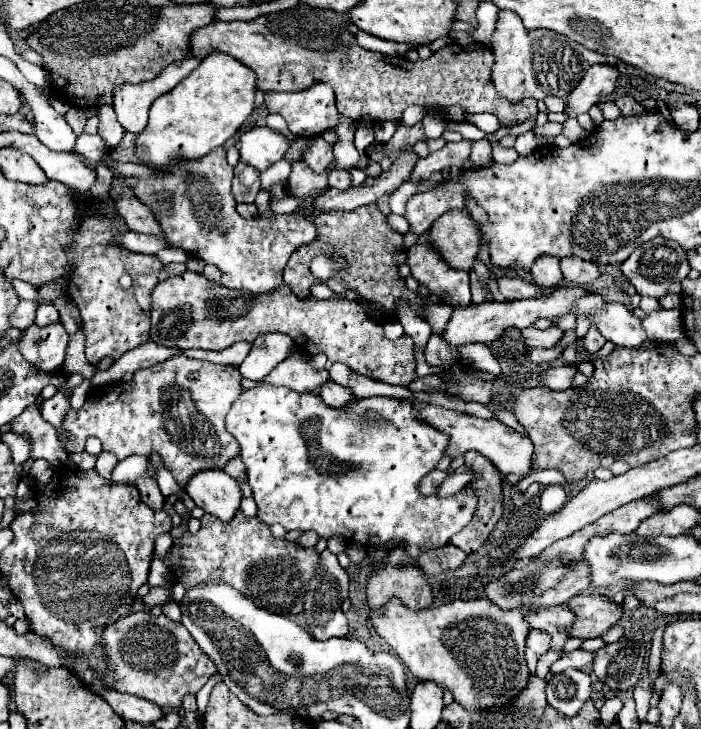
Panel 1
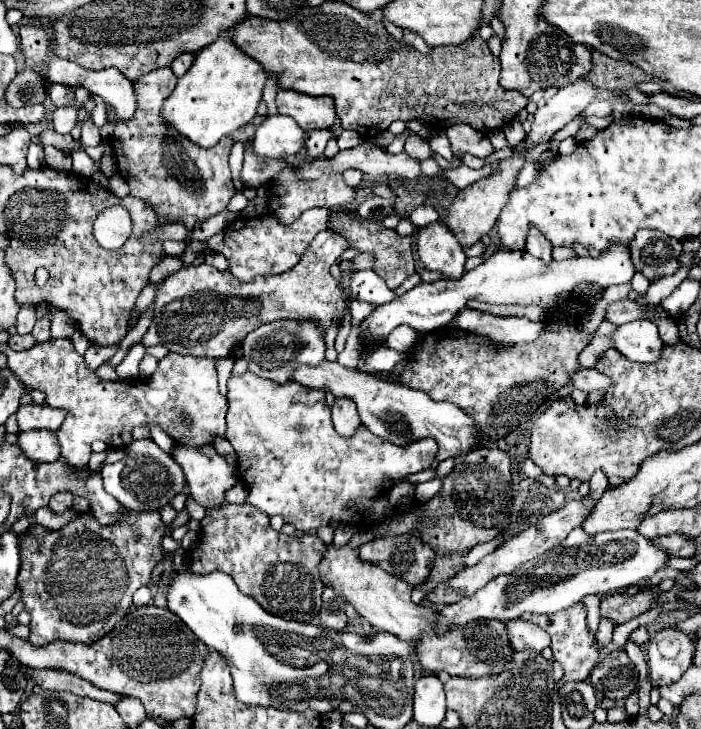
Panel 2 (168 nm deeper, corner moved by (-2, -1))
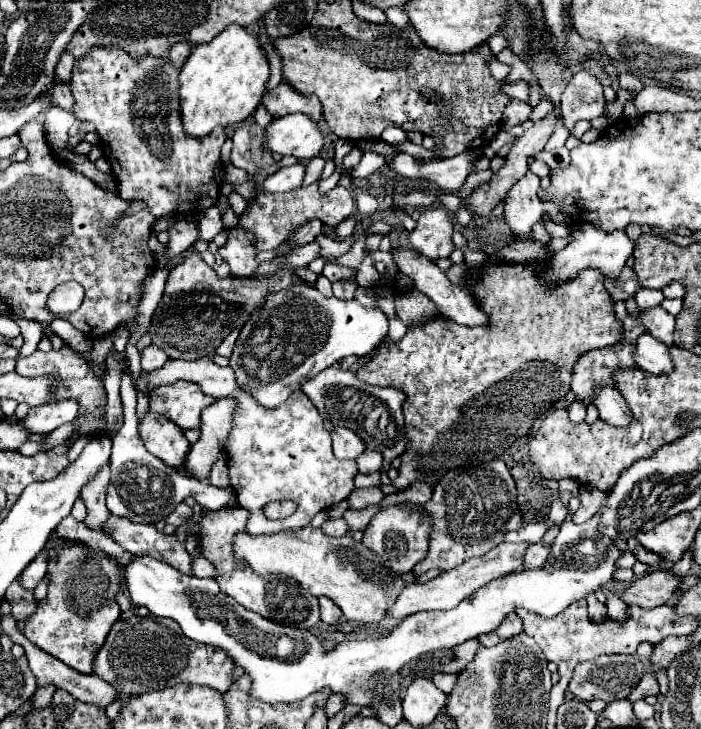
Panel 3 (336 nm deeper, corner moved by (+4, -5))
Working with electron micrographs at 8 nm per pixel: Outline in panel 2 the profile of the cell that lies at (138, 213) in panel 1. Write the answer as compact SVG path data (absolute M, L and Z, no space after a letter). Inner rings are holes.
M80 109L78 113L78 121L82 123L80 142L83 146L97 146L102 143L100 137L100 129L92 123L92 117L86 109Z

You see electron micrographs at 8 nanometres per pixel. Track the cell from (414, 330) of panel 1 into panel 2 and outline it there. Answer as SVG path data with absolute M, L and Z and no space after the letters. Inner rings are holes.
M342 261L340 271L350 273L350 291L354 299L368 301L372 305L382 305L396 299L394 291L390 291L374 271L354 271L350 261Z

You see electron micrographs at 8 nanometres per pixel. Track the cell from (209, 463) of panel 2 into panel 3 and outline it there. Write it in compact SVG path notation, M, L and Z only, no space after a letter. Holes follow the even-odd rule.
M146 413L146 417L140 421L140 437L146 445L146 449L160 457L166 465L186 473L186 453L190 453L192 443L184 437L182 429L174 425L170 419L154 413Z

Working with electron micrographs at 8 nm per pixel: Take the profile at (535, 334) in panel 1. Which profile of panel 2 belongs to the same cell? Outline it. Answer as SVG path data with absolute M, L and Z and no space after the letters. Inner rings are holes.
M464 307L460 315L456 315L456 323L462 331L488 337L490 341L502 345L536 341L544 329L544 321L534 323L526 317L498 317L498 315L474 311L470 307Z

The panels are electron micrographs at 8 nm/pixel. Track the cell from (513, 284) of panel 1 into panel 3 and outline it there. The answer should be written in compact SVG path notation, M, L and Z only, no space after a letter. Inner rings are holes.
M626 299L626 311L636 321L640 321L652 337L656 337L658 341L662 341L668 347L672 345L674 317L662 305L656 305L656 307L650 307L650 309L642 309L642 307L638 307L638 303L634 299Z

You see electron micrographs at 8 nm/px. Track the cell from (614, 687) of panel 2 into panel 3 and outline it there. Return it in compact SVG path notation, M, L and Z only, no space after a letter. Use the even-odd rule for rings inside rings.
M604 655L604 657L596 657L594 661L584 661L582 665L578 665L578 669L574 669L574 675L570 679L568 691L576 699L586 703L594 699L612 703L618 699L626 699L634 689L634 685L638 685L640 677L642 677L642 667L634 655Z

